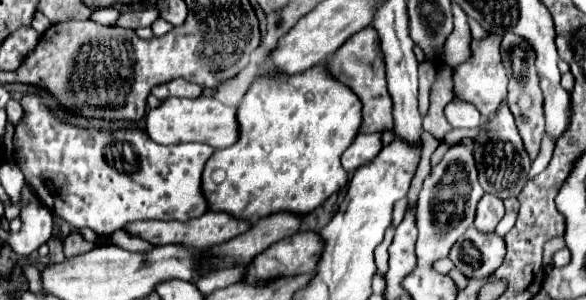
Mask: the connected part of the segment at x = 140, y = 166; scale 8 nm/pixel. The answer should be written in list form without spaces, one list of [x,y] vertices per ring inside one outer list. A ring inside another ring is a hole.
[[[24,96],[22,100],[22,106],[24,106],[24,124],[20,124],[16,128],[16,146],[18,146],[18,154],[20,154],[20,160],[18,160],[18,166],[20,170],[24,172],[26,176],[26,182],[30,184],[30,188],[34,190],[34,194],[40,198],[40,202],[52,212],[56,214],[58,218],[66,220],[68,224],[76,226],[76,228],[92,228],[96,234],[112,234],[116,230],[120,230],[122,226],[126,226],[128,222],[136,222],[136,220],[178,220],[178,222],[188,222],[192,218],[198,218],[202,216],[206,210],[208,210],[208,202],[204,198],[204,192],[202,192],[202,170],[204,170],[204,164],[208,162],[208,158],[214,154],[214,148],[210,148],[208,144],[200,144],[200,142],[188,142],[188,144],[176,144],[176,146],[160,146],[156,142],[150,140],[150,136],[140,130],[140,128],[126,128],[126,130],[90,130],[90,128],[74,128],[74,126],[66,126],[62,124],[60,120],[56,120],[52,116],[52,112],[48,110],[48,106],[38,98],[38,96]]]

